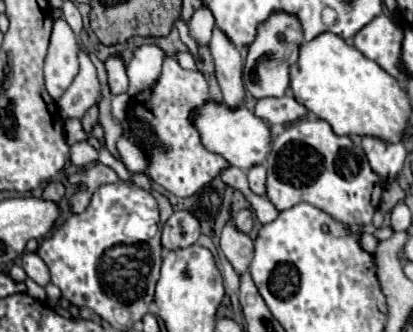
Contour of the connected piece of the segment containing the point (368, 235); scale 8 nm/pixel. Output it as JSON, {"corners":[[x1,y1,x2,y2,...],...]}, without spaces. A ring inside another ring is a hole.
{"corners":[[362,232,362,234,358,234,358,242,360,242,362,250,366,250,368,254,374,254,376,244,378,244,378,240,372,236,372,232]]}

